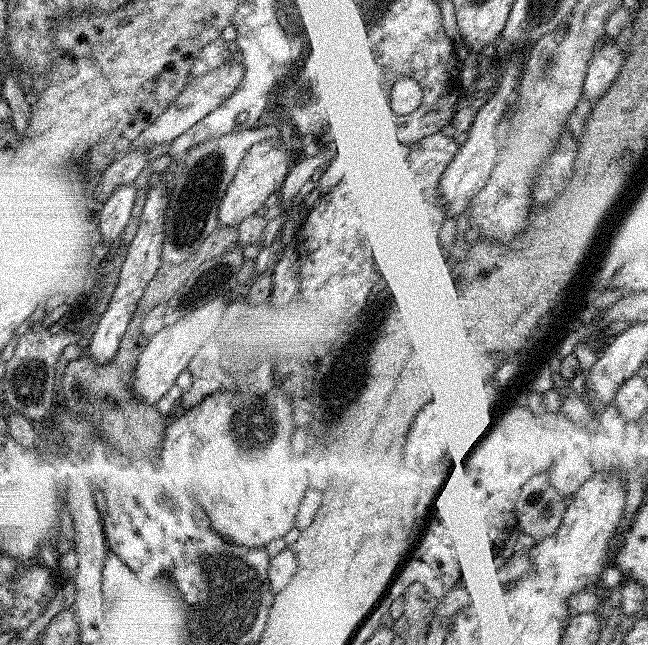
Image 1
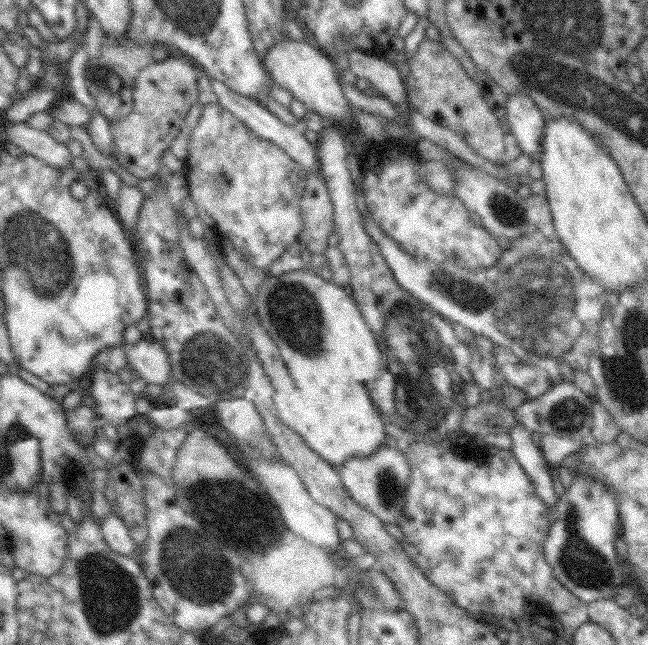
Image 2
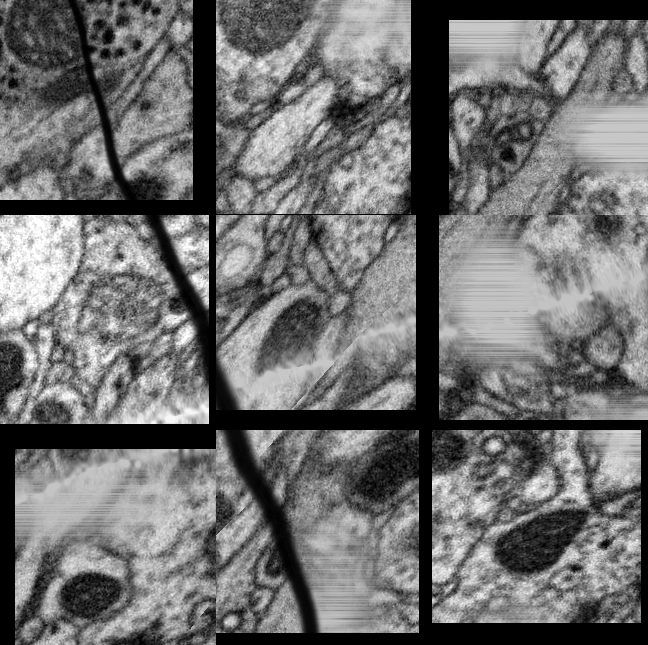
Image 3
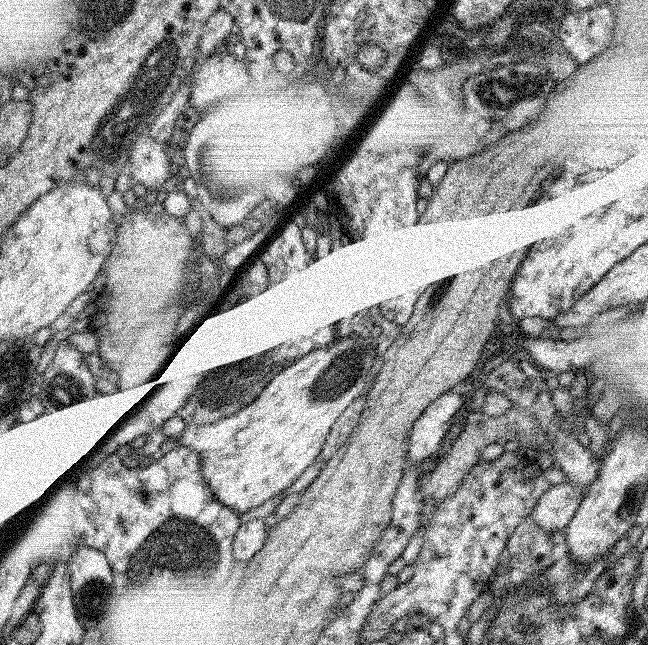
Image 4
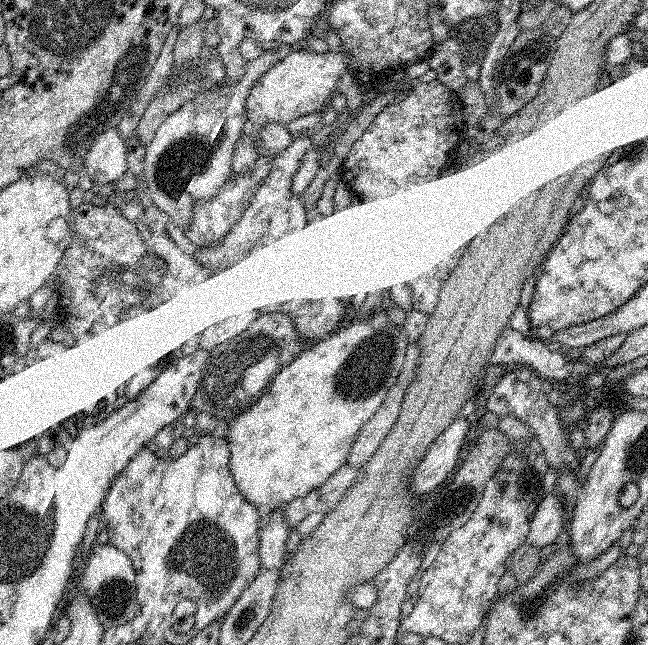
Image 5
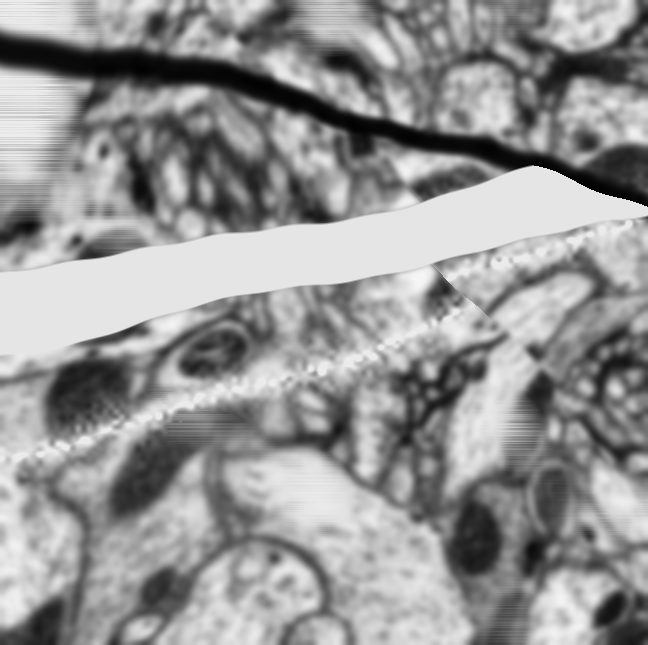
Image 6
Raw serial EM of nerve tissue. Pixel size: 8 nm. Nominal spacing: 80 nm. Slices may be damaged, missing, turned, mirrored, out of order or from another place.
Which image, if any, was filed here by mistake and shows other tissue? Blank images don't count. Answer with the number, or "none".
6

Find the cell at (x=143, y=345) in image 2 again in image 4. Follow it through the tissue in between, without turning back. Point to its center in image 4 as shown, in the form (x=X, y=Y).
(x=628, y=283)

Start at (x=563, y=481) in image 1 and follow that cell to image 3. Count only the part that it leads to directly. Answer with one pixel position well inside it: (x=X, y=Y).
(x=541, y=486)

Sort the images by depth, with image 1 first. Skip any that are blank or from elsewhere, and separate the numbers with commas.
1, 4, 5, 3, 2

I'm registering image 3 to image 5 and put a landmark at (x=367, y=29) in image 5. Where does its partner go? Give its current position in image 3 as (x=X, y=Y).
(x=342, y=69)

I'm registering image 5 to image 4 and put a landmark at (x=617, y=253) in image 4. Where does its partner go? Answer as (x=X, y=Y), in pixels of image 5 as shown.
(x=642, y=273)

